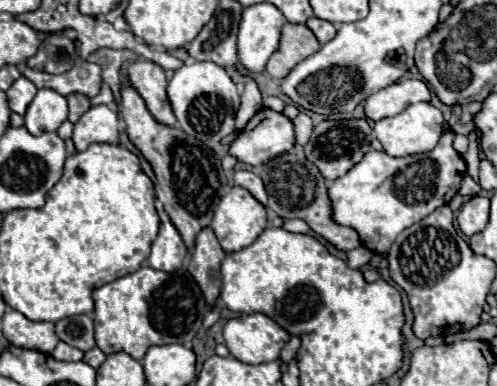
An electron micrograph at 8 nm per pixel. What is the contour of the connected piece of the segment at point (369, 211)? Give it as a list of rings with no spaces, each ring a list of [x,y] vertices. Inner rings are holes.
[[[446,130],[434,150],[404,158],[370,150],[362,162],[328,184],[334,220],[356,228],[368,250],[386,256],[402,230],[448,204],[460,190],[460,182],[466,174],[466,162],[452,146],[454,136],[456,134],[452,130]]]

